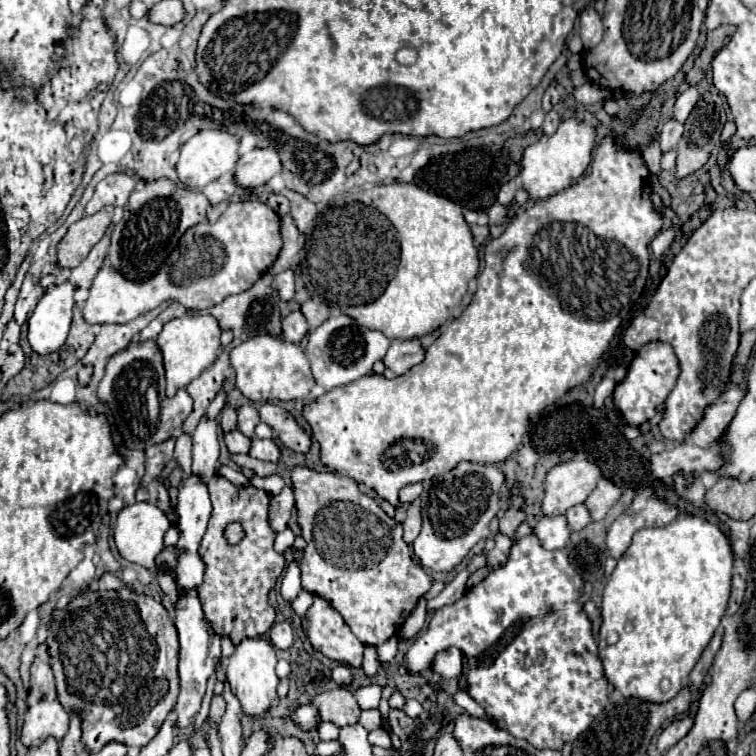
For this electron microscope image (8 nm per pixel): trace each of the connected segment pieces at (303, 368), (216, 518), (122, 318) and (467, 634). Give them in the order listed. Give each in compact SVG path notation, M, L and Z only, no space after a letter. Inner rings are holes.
M257 335L231 349L231 365L237 373L239 391L251 401L293 401L307 399L315 379L309 361L299 345L273 335Z
M213 475L211 503L213 513L199 547L206 565L203 585L199 587L199 599L205 619L211 623L215 633L225 635L239 645L243 639L261 637L271 629L275 609L269 605L267 597L285 569L285 557L273 549L277 533L271 529L267 519L269 495L263 489L237 487L225 477ZM233 519L245 527L245 537L239 545L227 545L223 539L223 529Z
M261 201L231 203L215 223L197 223L185 231L179 245L159 265L159 269L141 281L127 279L113 267L103 267L83 305L87 323L129 323L165 301L177 301L187 311L203 311L219 305L229 295L251 289L275 263L283 247L281 217Z
M535 533L525 535L513 543L505 565L491 571L453 605L435 611L427 631L413 641L405 655L407 671L419 675L433 665L441 651L459 647L469 665L465 691L487 715L491 715L501 729L529 741L537 749L561 749L567 741L583 733L607 705L609 681L603 675L591 621L579 603L583 587L583 577L571 565L565 549L547 551Z

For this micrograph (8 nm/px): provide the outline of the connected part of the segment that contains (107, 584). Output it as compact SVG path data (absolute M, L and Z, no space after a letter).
M105 573L101 579L99 579L99 589L113 589L113 591L119 591L123 589L125 583L121 579L117 579L113 573Z

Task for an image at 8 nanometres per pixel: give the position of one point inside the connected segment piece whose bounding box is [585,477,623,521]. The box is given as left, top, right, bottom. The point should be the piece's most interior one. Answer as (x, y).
(606, 494)

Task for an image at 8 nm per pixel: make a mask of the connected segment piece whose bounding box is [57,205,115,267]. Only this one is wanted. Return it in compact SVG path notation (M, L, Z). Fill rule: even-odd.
M107 205L95 215L87 215L73 223L67 231L67 235L59 243L59 265L61 267L77 267L93 249L93 245L105 235L111 215L115 207Z

